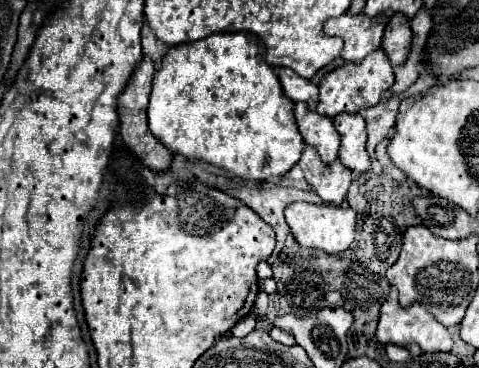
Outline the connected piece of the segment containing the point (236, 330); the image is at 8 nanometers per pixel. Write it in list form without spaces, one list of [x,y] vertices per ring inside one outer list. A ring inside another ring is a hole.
[[[249,314],[249,316],[245,316],[243,320],[239,320],[235,326],[233,326],[233,330],[231,330],[231,334],[233,336],[247,336],[253,328],[255,328],[255,318]]]

